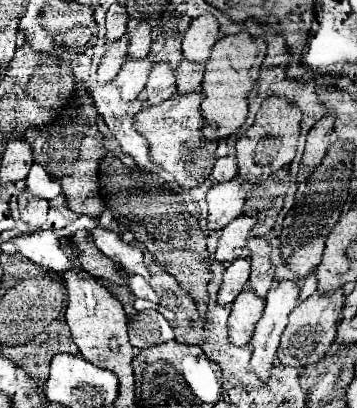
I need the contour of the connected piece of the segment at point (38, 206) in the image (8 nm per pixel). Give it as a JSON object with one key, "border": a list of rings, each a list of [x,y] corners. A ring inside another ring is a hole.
{"border":[[[22,192],[18,198],[18,210],[20,210],[20,220],[38,228],[46,222],[48,202],[44,198],[36,198],[36,196],[30,196],[28,192]]]}

